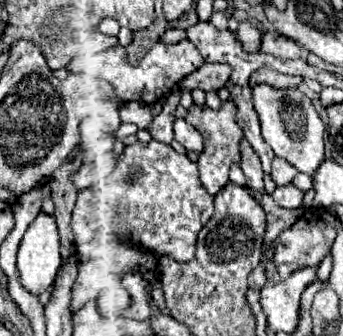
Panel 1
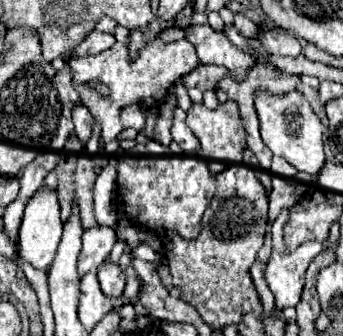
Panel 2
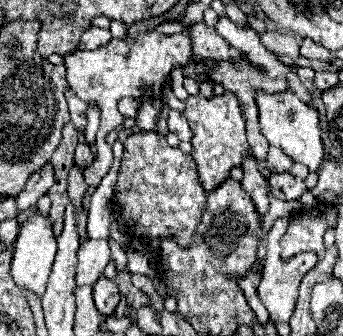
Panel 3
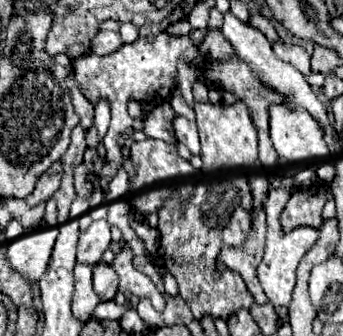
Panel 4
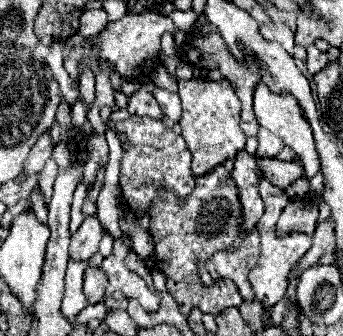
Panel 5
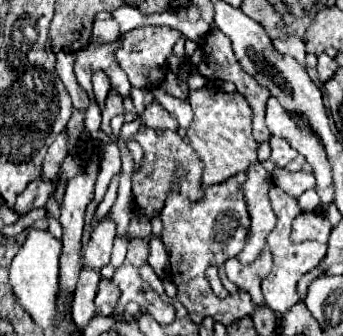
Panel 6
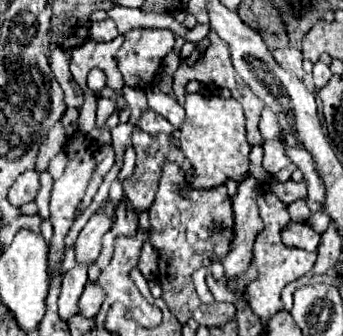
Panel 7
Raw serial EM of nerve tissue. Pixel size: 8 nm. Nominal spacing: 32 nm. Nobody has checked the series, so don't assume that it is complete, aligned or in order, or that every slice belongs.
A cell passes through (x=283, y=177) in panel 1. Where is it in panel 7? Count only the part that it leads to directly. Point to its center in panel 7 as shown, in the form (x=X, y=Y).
(x=274, y=160)

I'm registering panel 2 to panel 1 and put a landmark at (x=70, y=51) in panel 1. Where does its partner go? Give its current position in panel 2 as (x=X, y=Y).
(x=62, y=40)

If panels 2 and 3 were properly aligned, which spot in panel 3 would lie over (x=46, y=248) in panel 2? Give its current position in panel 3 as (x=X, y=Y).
(x=40, y=265)

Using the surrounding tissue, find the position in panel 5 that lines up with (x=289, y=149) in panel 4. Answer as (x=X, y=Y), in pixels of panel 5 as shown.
(x=272, y=122)

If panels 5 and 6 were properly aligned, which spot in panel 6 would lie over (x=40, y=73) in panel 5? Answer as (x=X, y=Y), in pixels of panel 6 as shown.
(x=52, y=84)

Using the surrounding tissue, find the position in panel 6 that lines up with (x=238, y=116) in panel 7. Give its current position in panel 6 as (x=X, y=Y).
(x=244, y=110)

